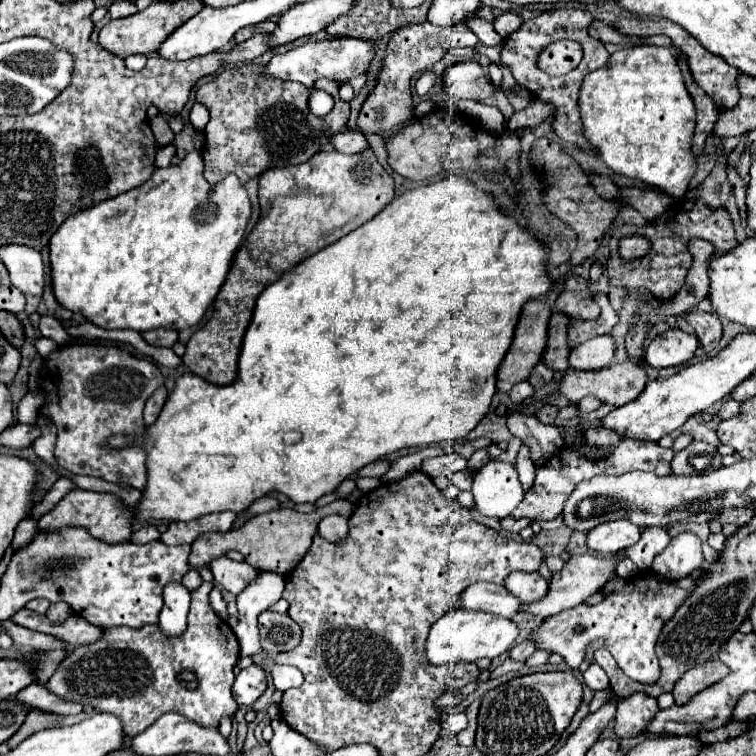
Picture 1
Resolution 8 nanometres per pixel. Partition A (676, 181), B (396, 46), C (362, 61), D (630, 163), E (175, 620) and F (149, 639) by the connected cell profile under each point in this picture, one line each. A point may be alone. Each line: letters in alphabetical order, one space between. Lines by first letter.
A D
B
C
E
F

